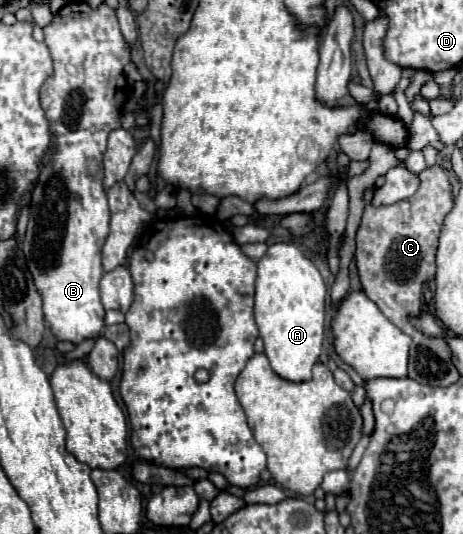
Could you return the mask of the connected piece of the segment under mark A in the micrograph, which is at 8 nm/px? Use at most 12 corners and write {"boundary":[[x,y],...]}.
{"boundary":[[294,244],[258,262],[254,320],[288,382],[312,378],[326,286]]}

